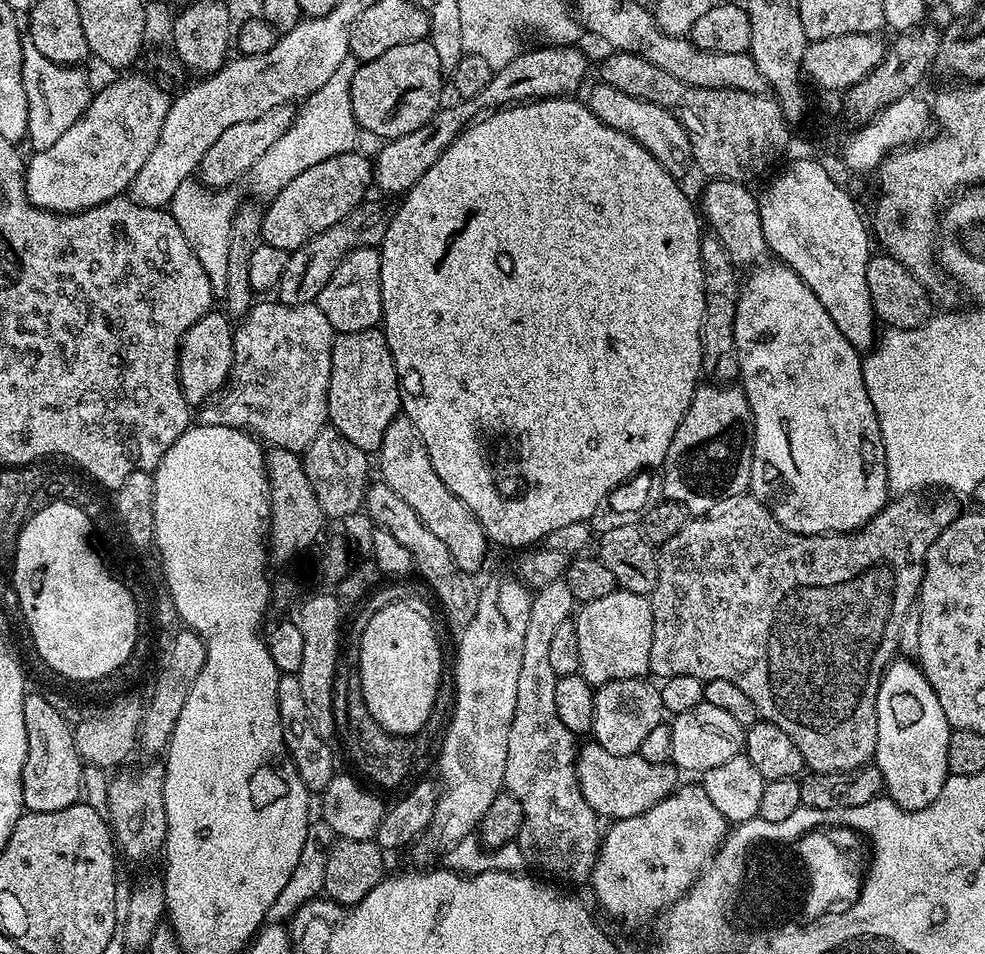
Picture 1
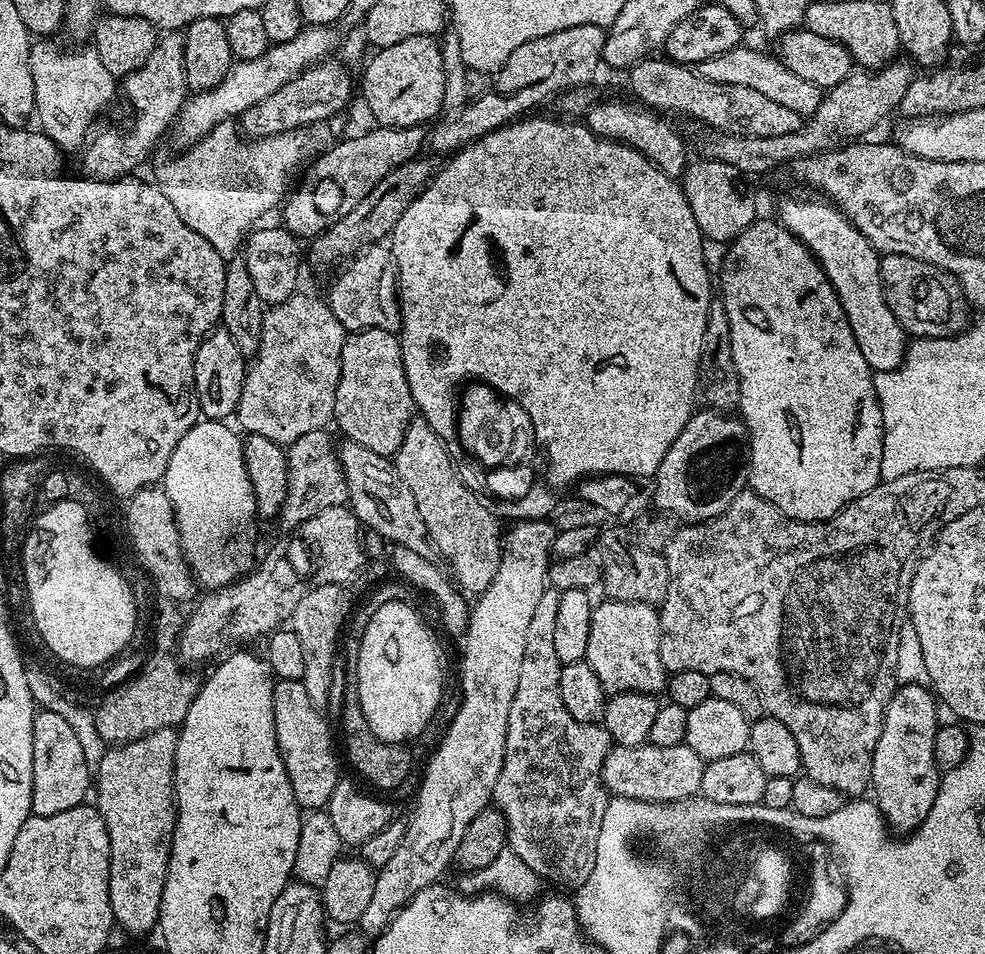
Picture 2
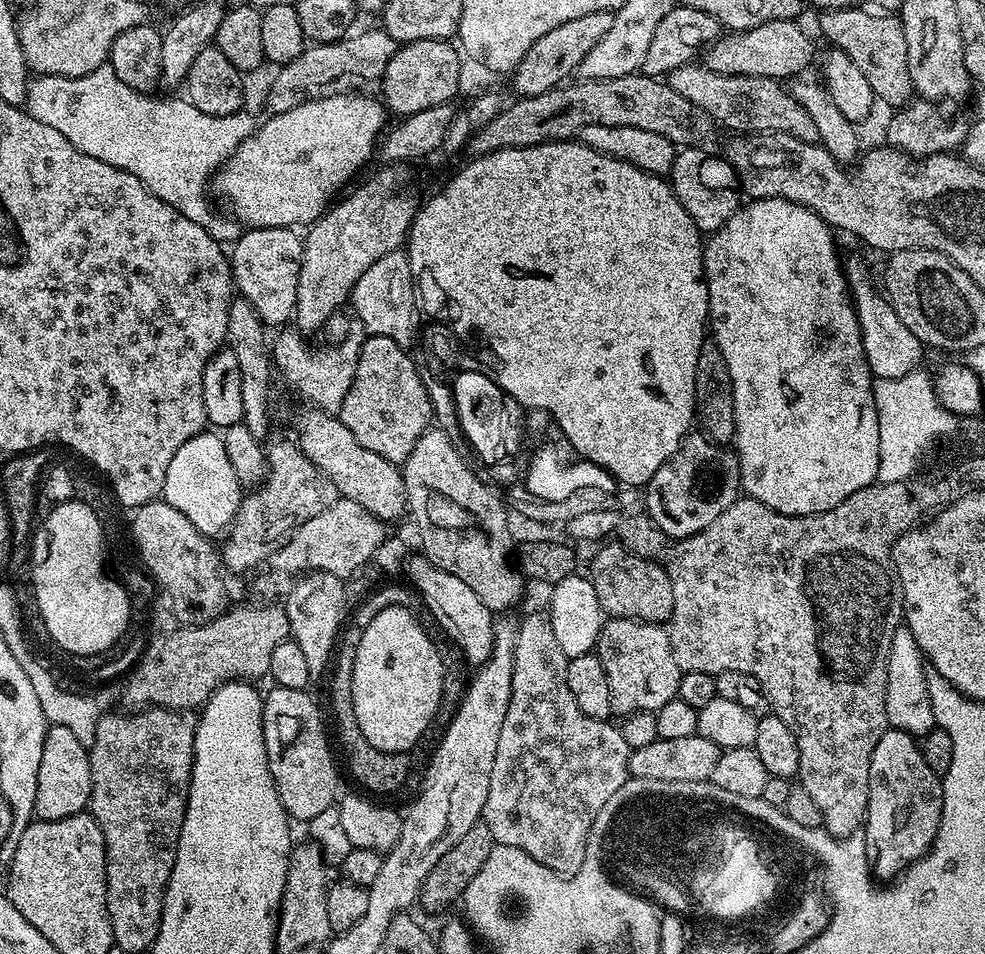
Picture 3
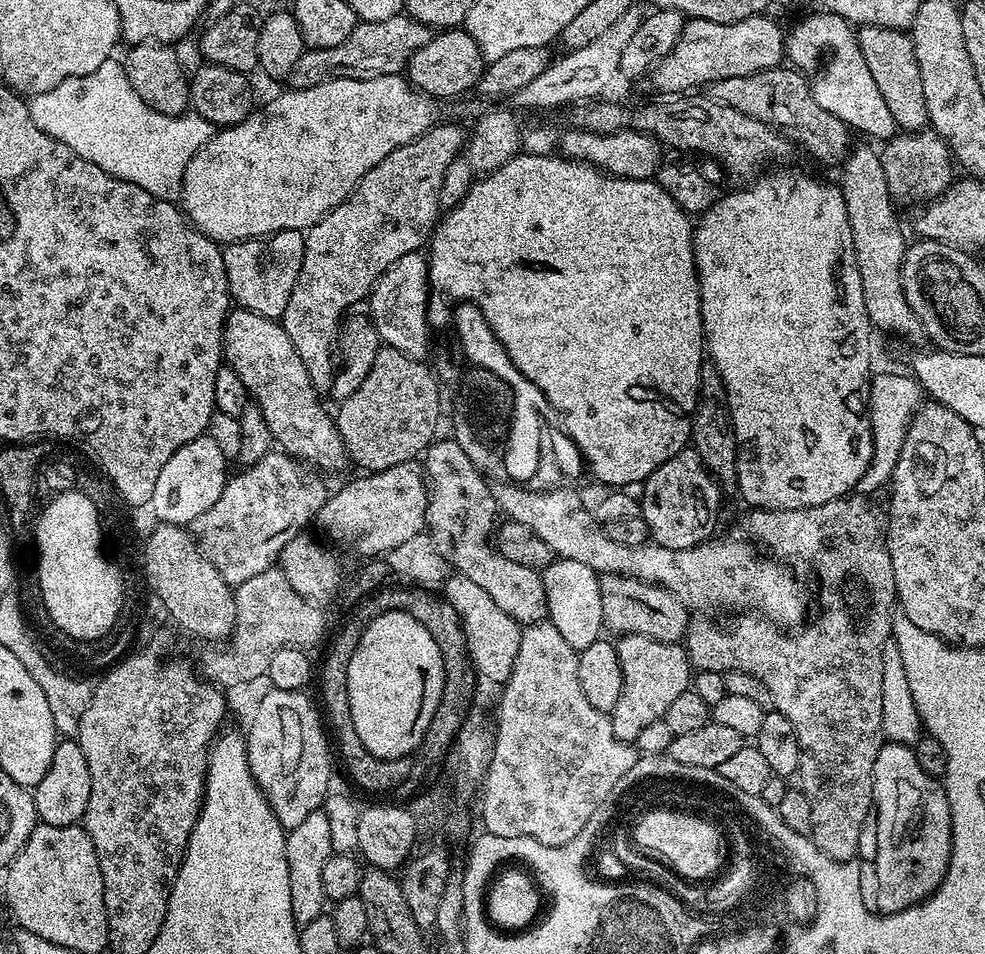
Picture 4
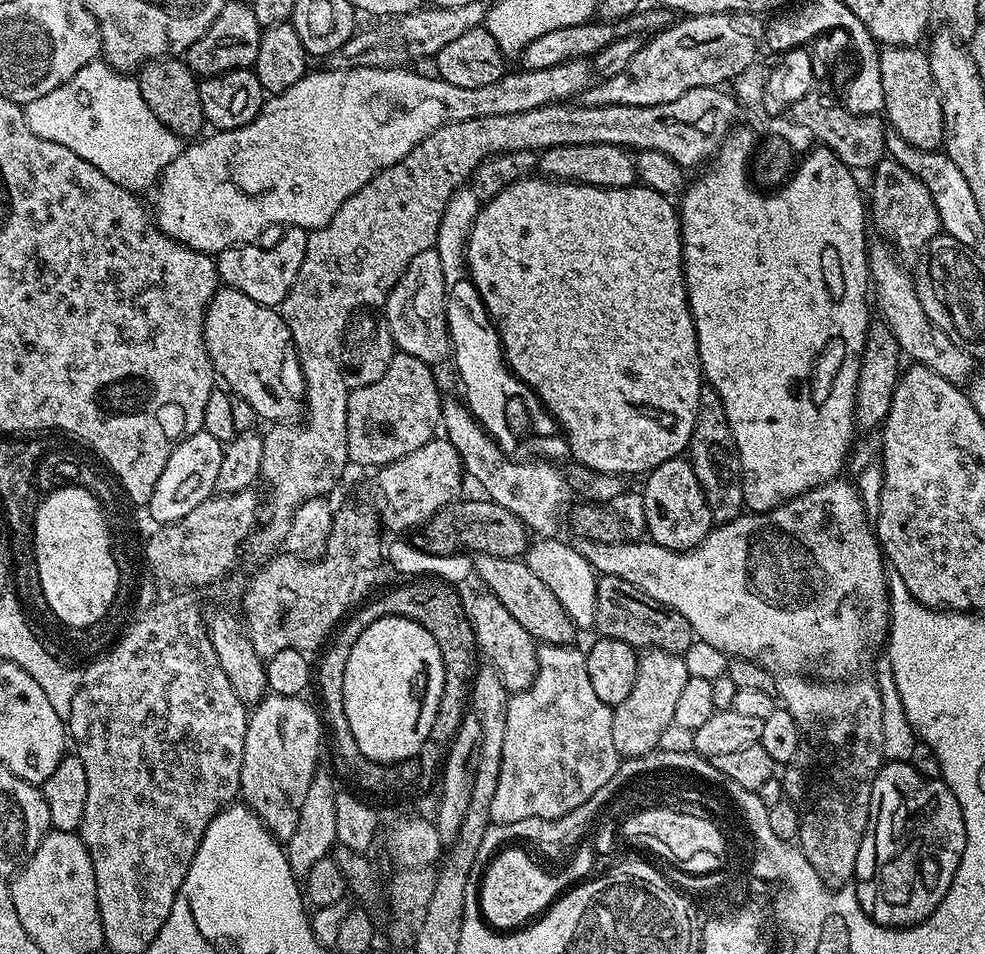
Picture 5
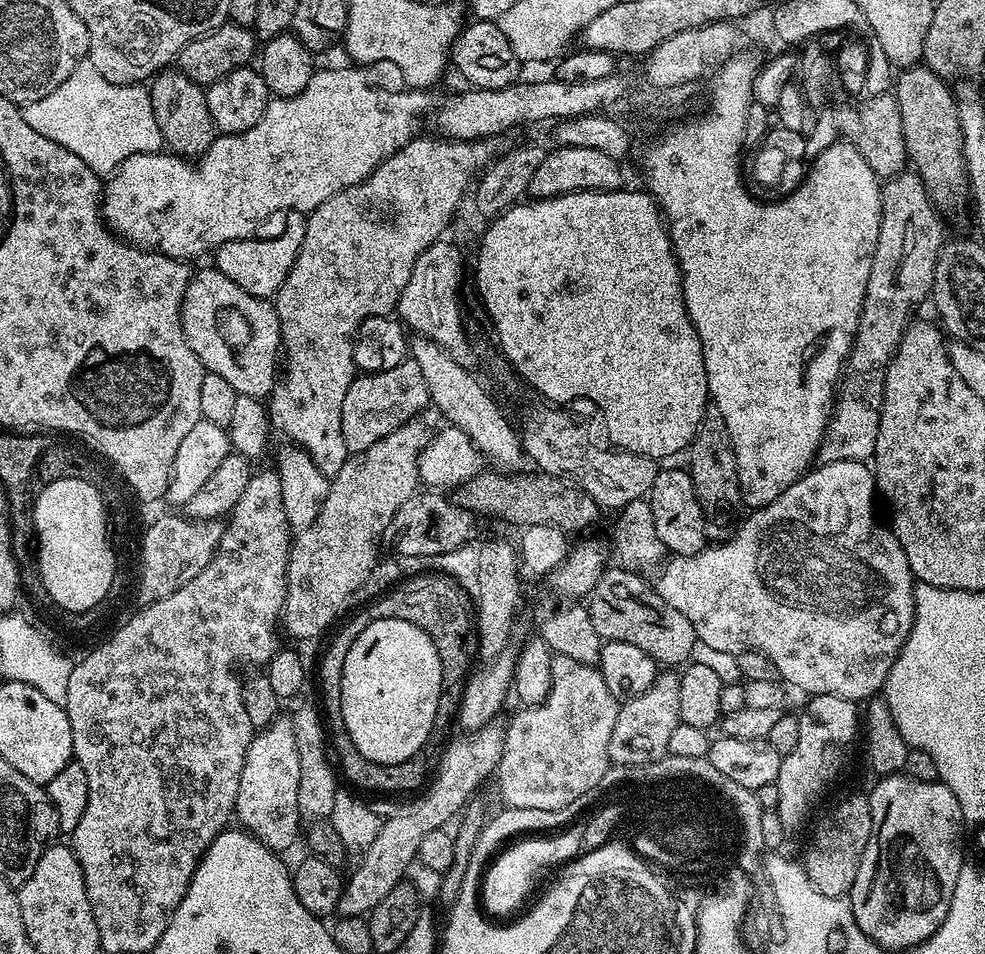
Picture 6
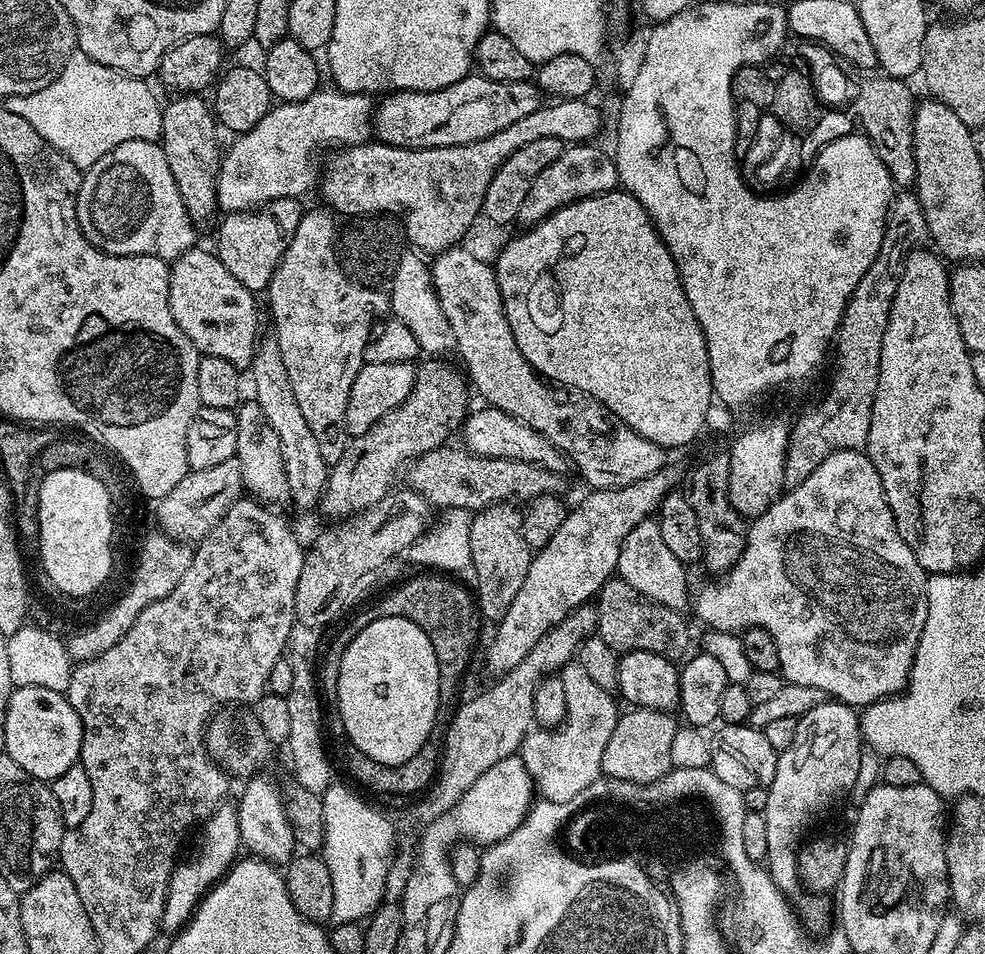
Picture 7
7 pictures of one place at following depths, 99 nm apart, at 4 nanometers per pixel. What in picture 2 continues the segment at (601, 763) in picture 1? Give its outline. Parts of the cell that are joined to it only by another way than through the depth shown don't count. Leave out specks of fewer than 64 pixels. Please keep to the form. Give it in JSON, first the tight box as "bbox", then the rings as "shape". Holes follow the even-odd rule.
{"bbox":[604,742,706,803],"shape":[[[647,742],[639,744],[637,748],[613,747],[608,756],[604,759],[604,786],[612,796],[621,796],[631,800],[652,800],[654,803],[686,799],[697,795],[702,786],[702,770],[706,761],[686,743],[678,746],[654,746]]]}

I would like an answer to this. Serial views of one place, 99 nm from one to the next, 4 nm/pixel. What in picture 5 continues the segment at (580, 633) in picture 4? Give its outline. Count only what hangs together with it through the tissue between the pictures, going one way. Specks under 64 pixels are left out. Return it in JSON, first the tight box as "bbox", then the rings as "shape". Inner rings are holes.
{"bbox":[522,538,598,629],"shape":[[[540,538],[529,543],[522,560],[530,566],[530,570],[534,570],[537,578],[542,578],[542,582],[546,582],[550,594],[558,598],[562,610],[571,618],[577,629],[595,629],[598,573],[589,566],[588,559],[581,554],[579,547],[571,548],[566,541],[560,539]]]}

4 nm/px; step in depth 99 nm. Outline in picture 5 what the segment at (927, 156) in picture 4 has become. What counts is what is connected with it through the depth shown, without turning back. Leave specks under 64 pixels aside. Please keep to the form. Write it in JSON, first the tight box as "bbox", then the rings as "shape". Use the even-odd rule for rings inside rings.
{"bbox":[870,158,941,257],"shape":[[[885,158],[871,169],[872,196],[870,192],[870,220],[876,223],[883,239],[905,257],[915,252],[923,253],[934,237],[941,235],[940,211],[930,198],[930,190],[906,166],[894,159]]]}

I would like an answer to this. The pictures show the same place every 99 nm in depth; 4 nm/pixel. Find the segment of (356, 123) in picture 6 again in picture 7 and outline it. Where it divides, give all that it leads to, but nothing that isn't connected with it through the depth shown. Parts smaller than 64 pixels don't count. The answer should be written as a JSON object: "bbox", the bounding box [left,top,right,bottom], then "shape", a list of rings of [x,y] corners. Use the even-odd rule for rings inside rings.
{"bbox":[76,86,374,262],"shape":[[[335,86],[321,87],[302,102],[277,103],[258,126],[237,135],[229,148],[227,145],[216,187],[219,211],[250,212],[278,198],[300,198],[303,192],[311,188],[313,191],[318,184],[318,161],[322,153],[333,146],[369,143],[374,132],[373,115],[371,95],[342,92]],[[150,140],[122,142],[114,146],[110,154],[102,154],[94,166],[87,168],[80,177],[76,217],[82,234],[86,234],[95,248],[115,256],[157,256],[171,262],[197,243],[197,225],[188,217],[186,206],[178,194],[174,174],[170,174],[170,166],[166,166],[164,149]]]}

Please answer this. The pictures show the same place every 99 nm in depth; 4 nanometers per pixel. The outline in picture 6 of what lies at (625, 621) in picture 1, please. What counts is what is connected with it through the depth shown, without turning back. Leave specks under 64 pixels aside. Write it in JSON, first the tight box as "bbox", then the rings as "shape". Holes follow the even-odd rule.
{"bbox":[610,670,681,764],"shape":[[[660,670],[650,690],[621,703],[618,719],[614,721],[614,734],[610,734],[612,764],[646,764],[664,757],[670,746],[670,734],[674,726],[681,724],[678,714],[679,685],[680,677],[675,671]]]}

